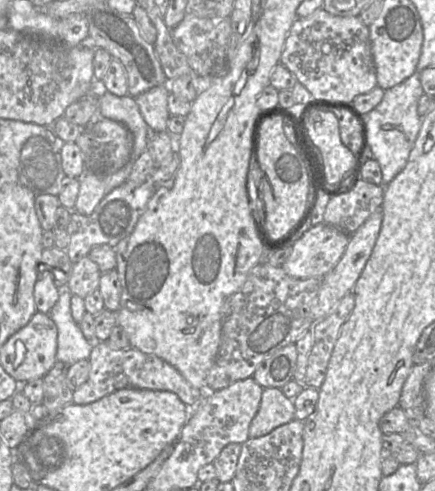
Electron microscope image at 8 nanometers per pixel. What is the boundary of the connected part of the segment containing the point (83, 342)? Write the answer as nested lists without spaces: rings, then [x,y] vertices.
[[[71,292],[60,293],[57,302],[49,312],[58,331],[56,360],[67,365],[89,359],[93,348],[72,317],[71,296]]]

